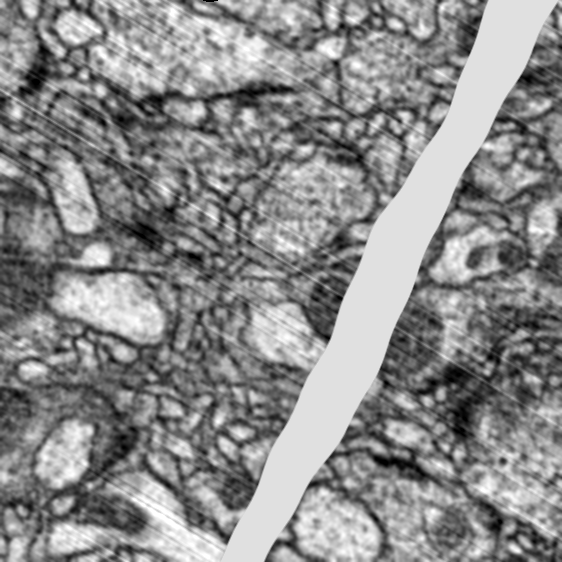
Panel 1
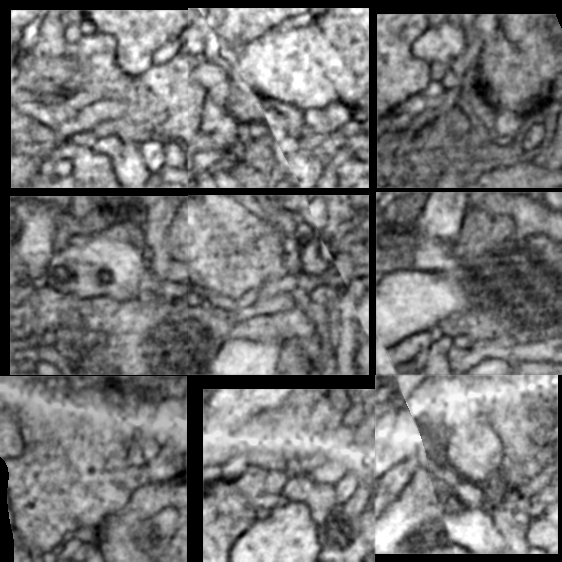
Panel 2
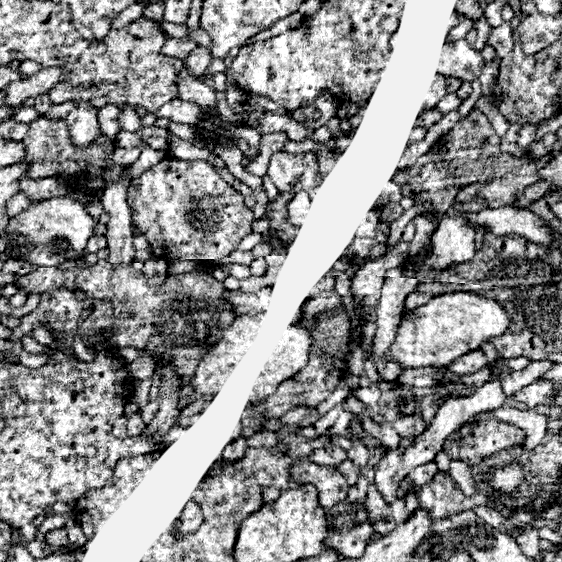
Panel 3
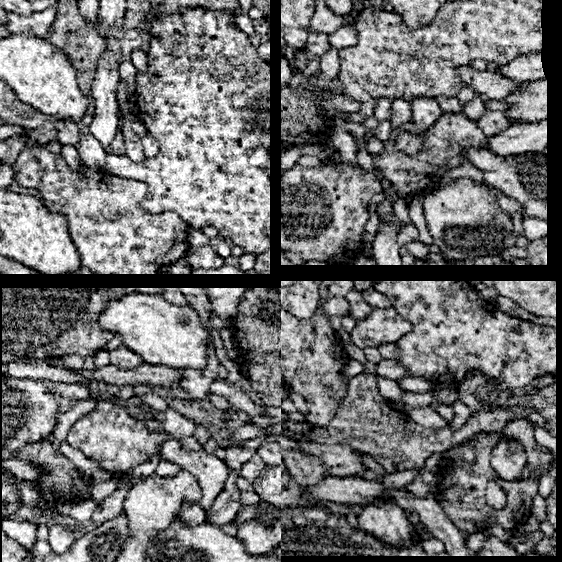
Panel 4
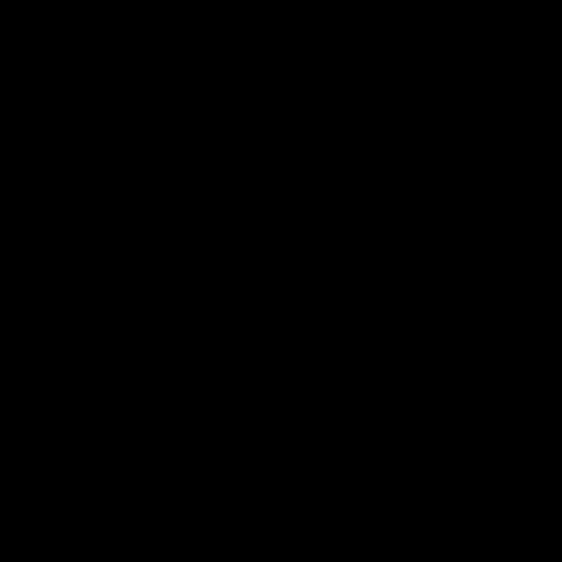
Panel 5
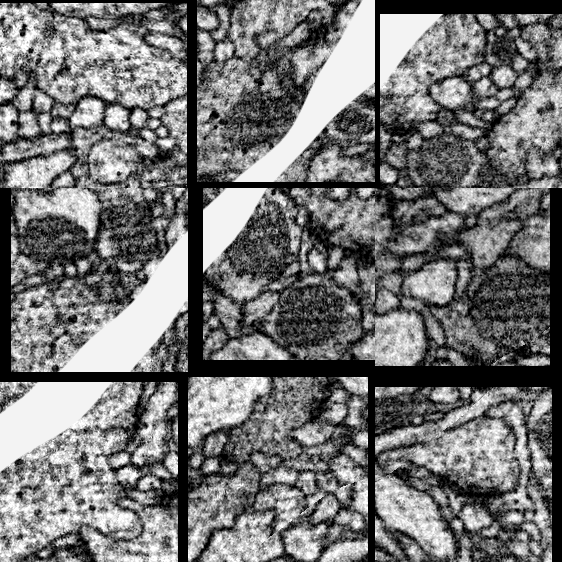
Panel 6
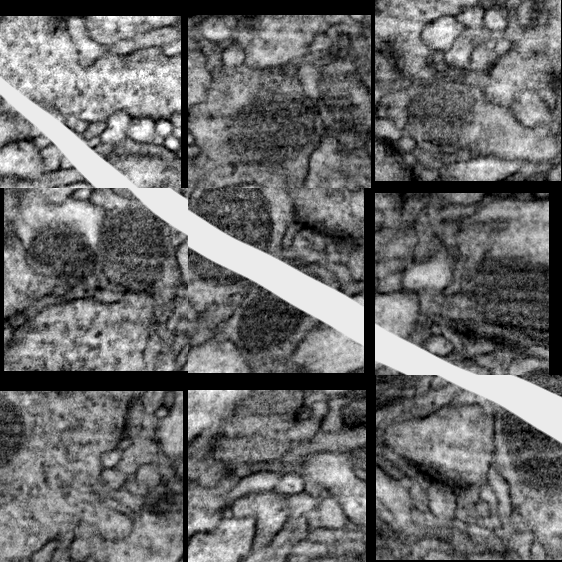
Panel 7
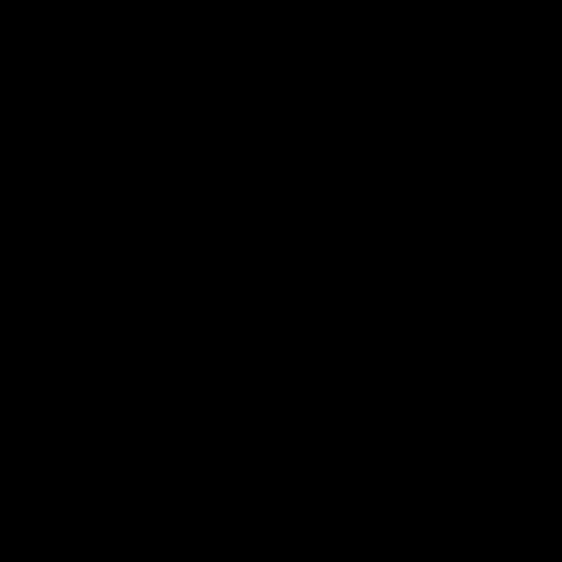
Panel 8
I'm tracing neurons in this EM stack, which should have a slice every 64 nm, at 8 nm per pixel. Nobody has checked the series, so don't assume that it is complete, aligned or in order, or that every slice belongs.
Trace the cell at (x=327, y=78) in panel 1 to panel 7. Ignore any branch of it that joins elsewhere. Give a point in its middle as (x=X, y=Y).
(x=234, y=56)

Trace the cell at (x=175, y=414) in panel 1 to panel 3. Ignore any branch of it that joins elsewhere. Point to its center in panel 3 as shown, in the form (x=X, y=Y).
(x=409, y=427)

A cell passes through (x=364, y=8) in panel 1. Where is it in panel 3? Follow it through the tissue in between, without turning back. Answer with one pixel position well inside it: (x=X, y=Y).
(x=179, y=5)

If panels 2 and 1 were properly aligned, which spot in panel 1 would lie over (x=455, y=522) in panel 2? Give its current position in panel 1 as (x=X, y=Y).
(x=79, y=531)

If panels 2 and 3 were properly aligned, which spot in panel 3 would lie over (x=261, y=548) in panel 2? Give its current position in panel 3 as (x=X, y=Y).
(x=269, y=530)

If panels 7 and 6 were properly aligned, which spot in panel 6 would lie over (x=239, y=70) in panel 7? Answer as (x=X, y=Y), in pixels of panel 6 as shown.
(x=230, y=62)

